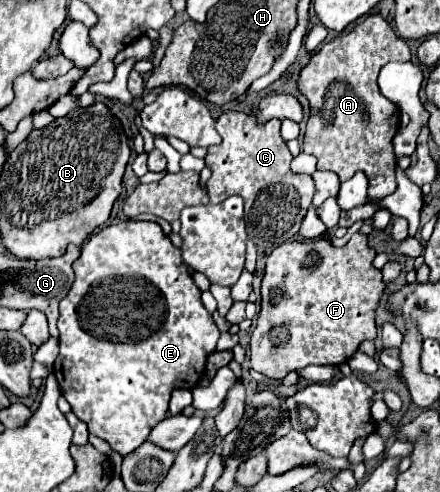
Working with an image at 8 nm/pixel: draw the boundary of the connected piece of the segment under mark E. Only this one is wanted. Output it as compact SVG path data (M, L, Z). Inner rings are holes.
M126 219L126 221L120 221L120 223L114 223L114 225L108 225L108 227L100 229L98 233L94 233L82 245L82 253L74 261L74 273L76 273L76 279L74 279L68 295L60 301L60 317L58 317L60 355L54 361L52 373L56 375L56 379L60 383L62 395L72 405L72 411L78 415L78 419L82 419L88 425L90 433L96 435L96 437L100 437L100 439L104 439L104 441L108 441L110 447L114 451L118 451L120 455L128 455L130 451L134 451L136 447L140 447L148 439L150 431L166 417L170 393L174 389L194 389L202 381L202 377L206 373L208 355L216 351L216 343L218 343L218 337L220 337L220 329L216 327L212 315L206 311L206 307L204 307L204 303L200 299L200 289L194 285L192 275L188 273L186 265L182 263L180 249L176 249L172 245L172 241L164 235L164 231L162 231L162 227L158 223Z

